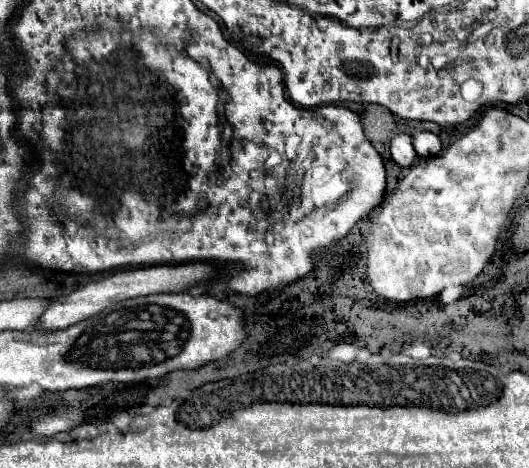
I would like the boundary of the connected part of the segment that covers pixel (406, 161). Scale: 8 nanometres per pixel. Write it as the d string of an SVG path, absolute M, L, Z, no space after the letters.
M400 133L392 139L390 143L390 153L392 153L392 159L400 165L400 167L410 167L414 161L416 161L416 151L412 147L412 137L406 135L406 133Z

